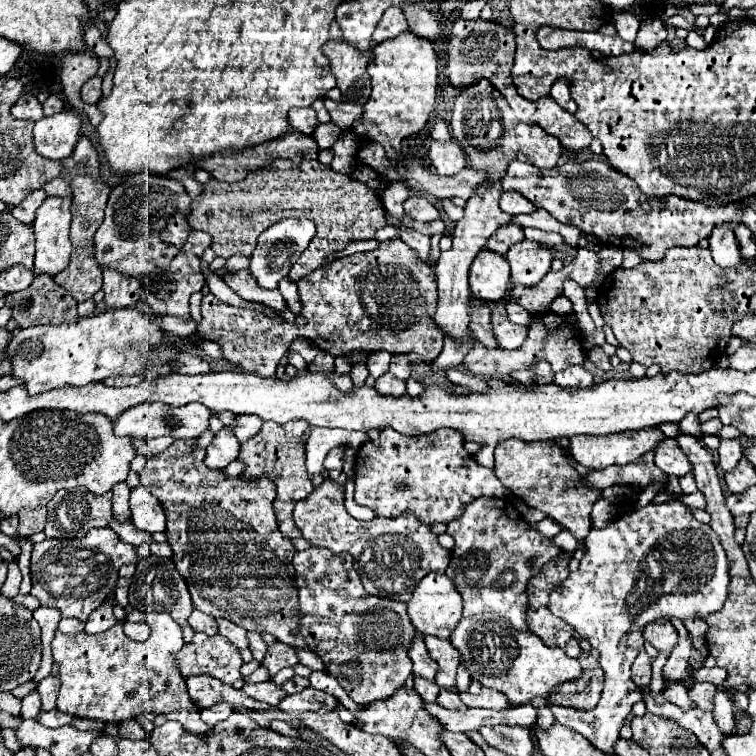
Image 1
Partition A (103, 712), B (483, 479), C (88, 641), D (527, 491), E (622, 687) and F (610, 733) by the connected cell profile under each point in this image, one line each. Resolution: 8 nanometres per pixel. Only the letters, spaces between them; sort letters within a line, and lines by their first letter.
A C
B
D
E F

